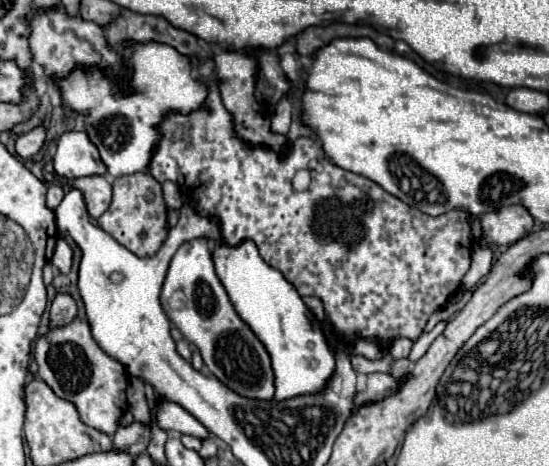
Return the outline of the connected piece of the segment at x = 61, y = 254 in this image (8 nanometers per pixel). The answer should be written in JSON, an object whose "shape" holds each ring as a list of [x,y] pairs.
{"shape":[[[59,239],[57,241],[57,247],[55,247],[55,255],[53,255],[53,259],[51,259],[51,263],[65,275],[65,273],[69,273],[69,269],[71,269],[71,257],[73,257],[73,251],[71,251],[71,247],[67,245],[67,241],[65,239]]]}

